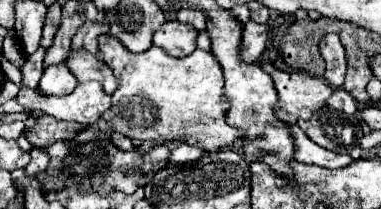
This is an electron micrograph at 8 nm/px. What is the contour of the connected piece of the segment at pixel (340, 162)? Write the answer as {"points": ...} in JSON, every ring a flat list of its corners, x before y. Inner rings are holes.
{"points":[[292,125,292,131,294,131,296,147,298,147,298,151,294,153,296,161,326,167,326,169,340,169,340,167,346,167,346,165,354,163,352,155,348,155,348,153,344,153,344,155,332,153,332,151,320,147,320,145,316,145,314,141,310,141,298,125]]}

